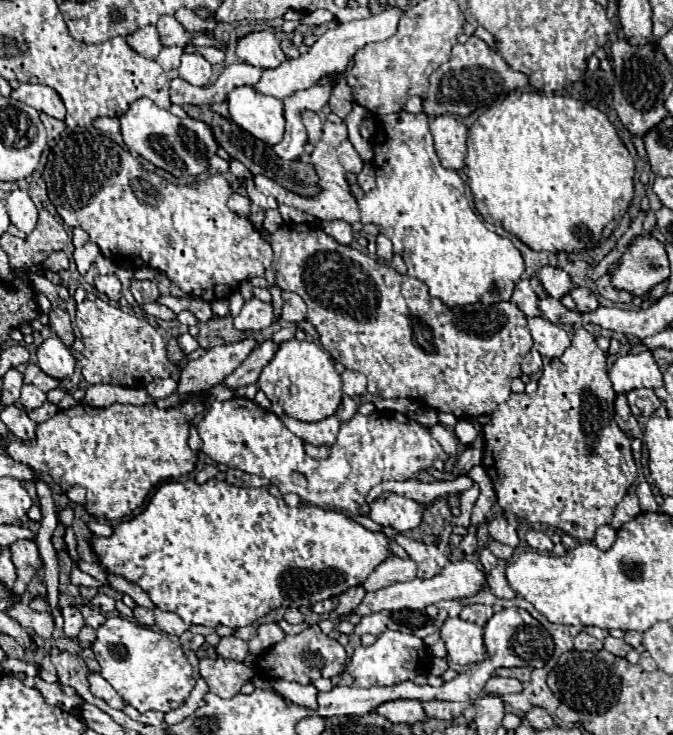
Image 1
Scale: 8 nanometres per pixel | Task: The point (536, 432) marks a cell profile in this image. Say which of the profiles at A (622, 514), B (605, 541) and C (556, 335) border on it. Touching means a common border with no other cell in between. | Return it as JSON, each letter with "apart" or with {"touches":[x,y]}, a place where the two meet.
{"A":{"touches":[614,511]},"B":{"touches":[597,528]},"C":{"touches":[565,348]}}

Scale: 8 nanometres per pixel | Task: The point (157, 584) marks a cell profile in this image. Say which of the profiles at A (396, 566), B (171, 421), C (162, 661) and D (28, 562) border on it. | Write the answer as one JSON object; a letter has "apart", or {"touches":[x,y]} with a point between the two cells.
{"A":{"touches":[376,567]},"B":{"touches":[171,479]},"C":"apart","D":"apart"}

